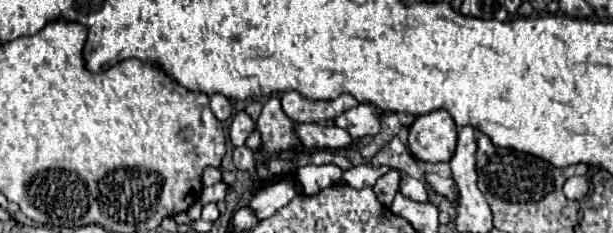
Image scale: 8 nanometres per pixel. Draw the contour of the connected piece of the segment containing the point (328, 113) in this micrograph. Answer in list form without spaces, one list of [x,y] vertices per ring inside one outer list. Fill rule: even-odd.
[[[297,91],[283,93],[281,103],[287,117],[293,117],[299,123],[325,123],[325,125],[333,125],[331,121],[333,117],[359,105],[353,95],[339,95],[337,99],[331,101],[313,101],[299,95]]]

